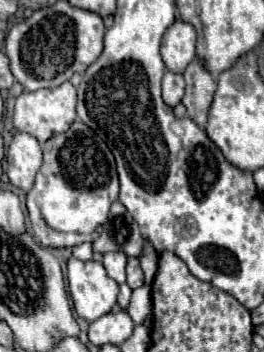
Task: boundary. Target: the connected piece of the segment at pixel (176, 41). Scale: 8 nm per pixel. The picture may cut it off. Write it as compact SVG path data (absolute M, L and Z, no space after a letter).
M180 18L166 30L162 40L162 60L168 70L182 74L186 66L196 58L196 30Z

